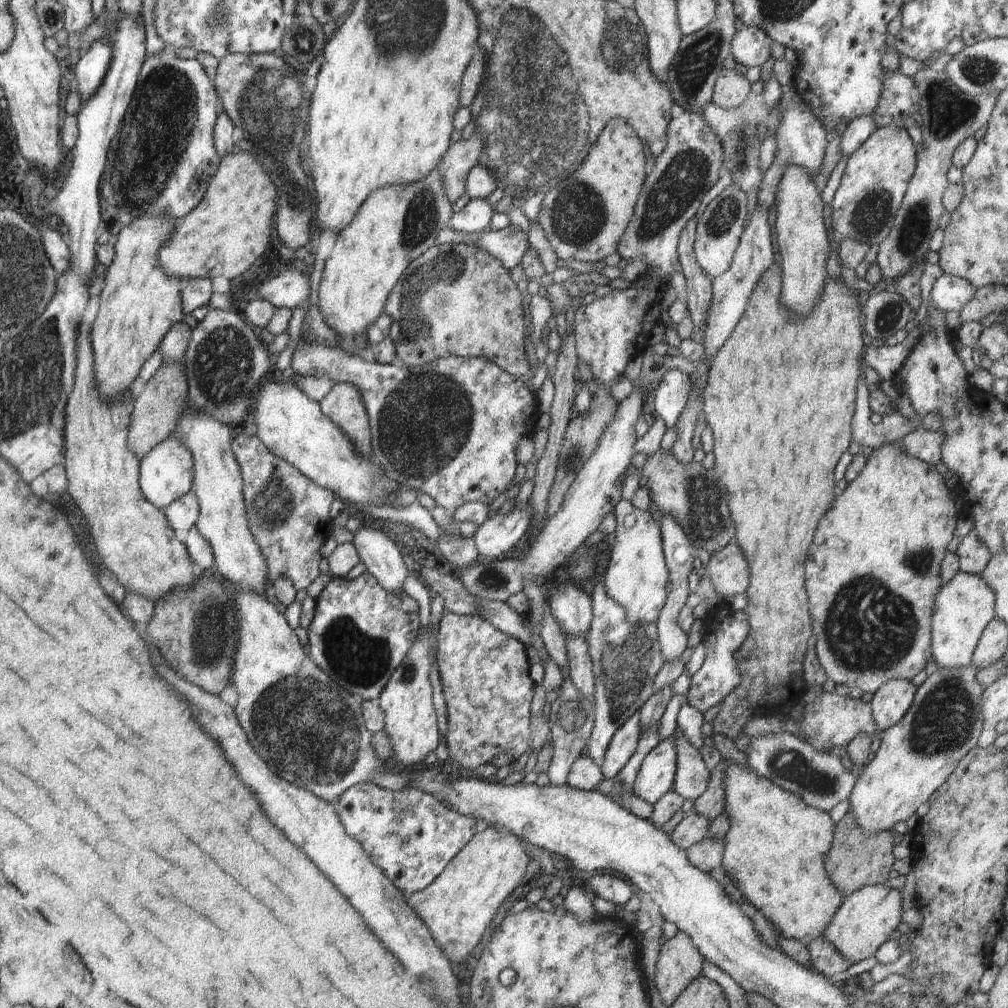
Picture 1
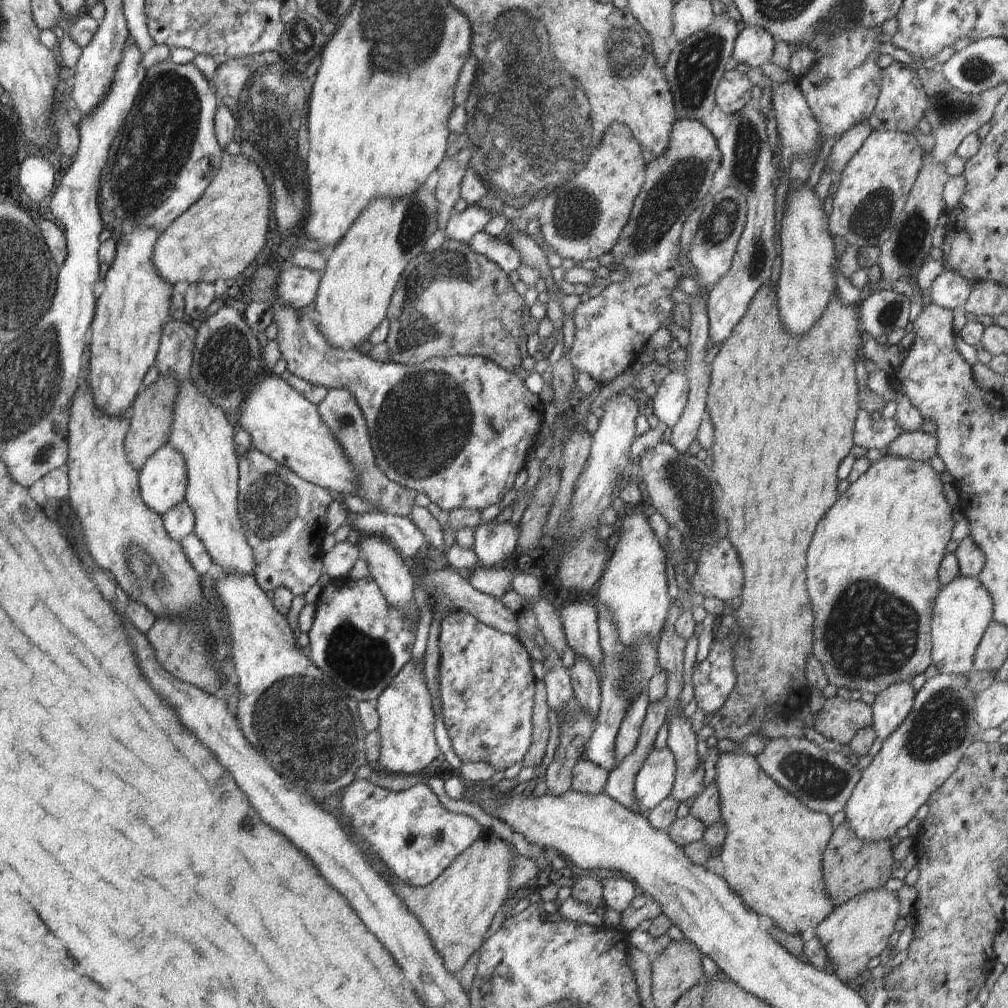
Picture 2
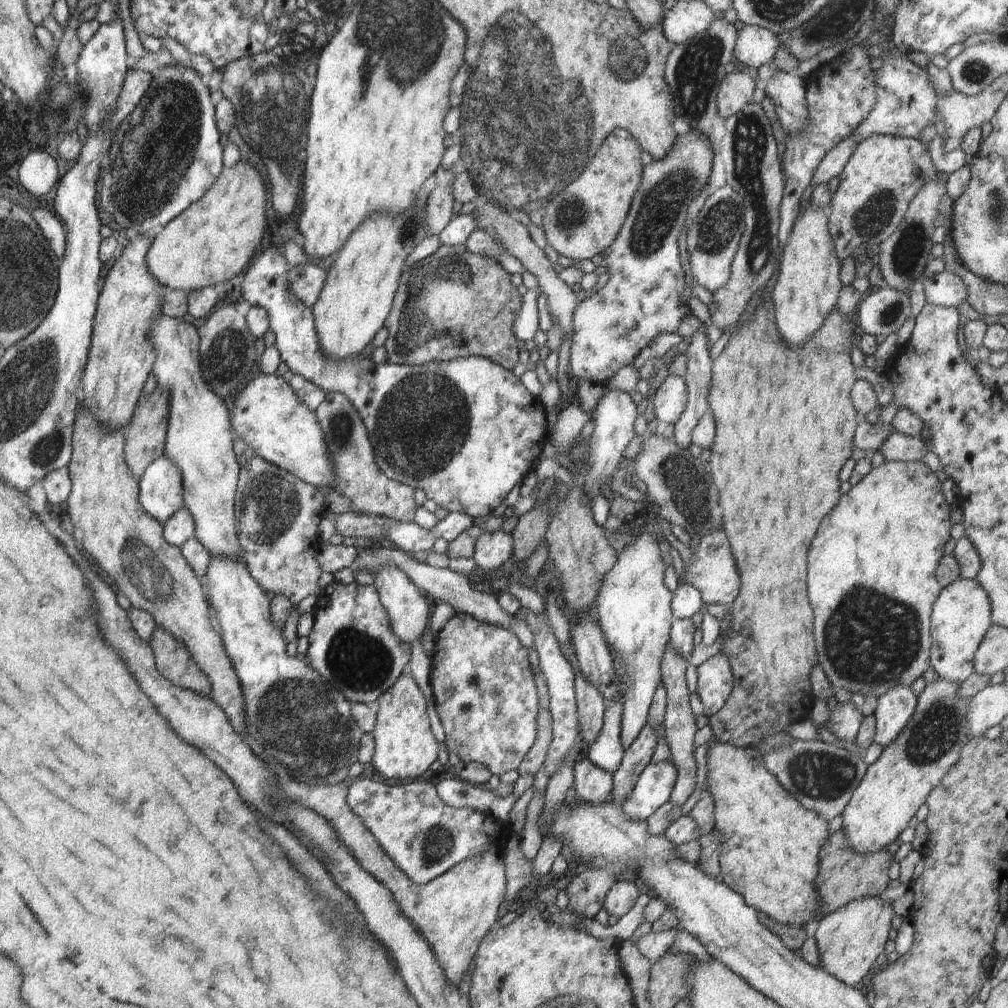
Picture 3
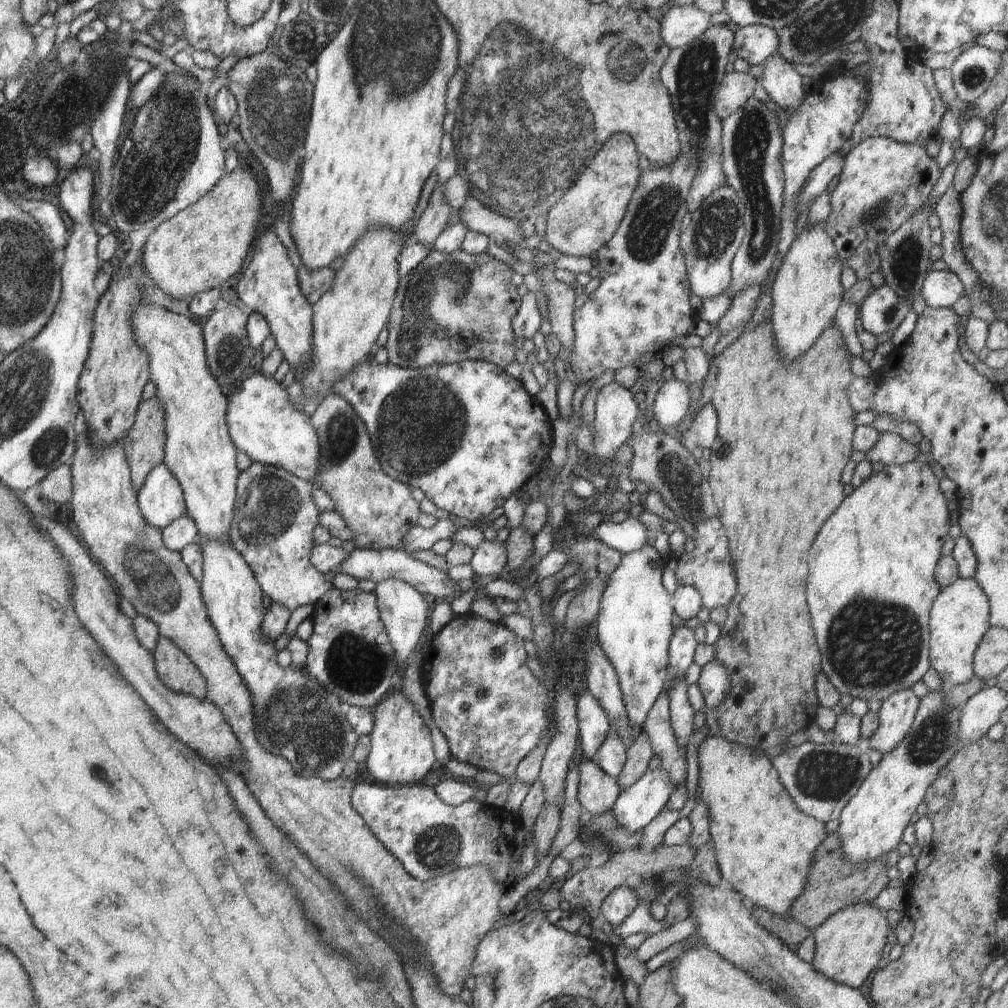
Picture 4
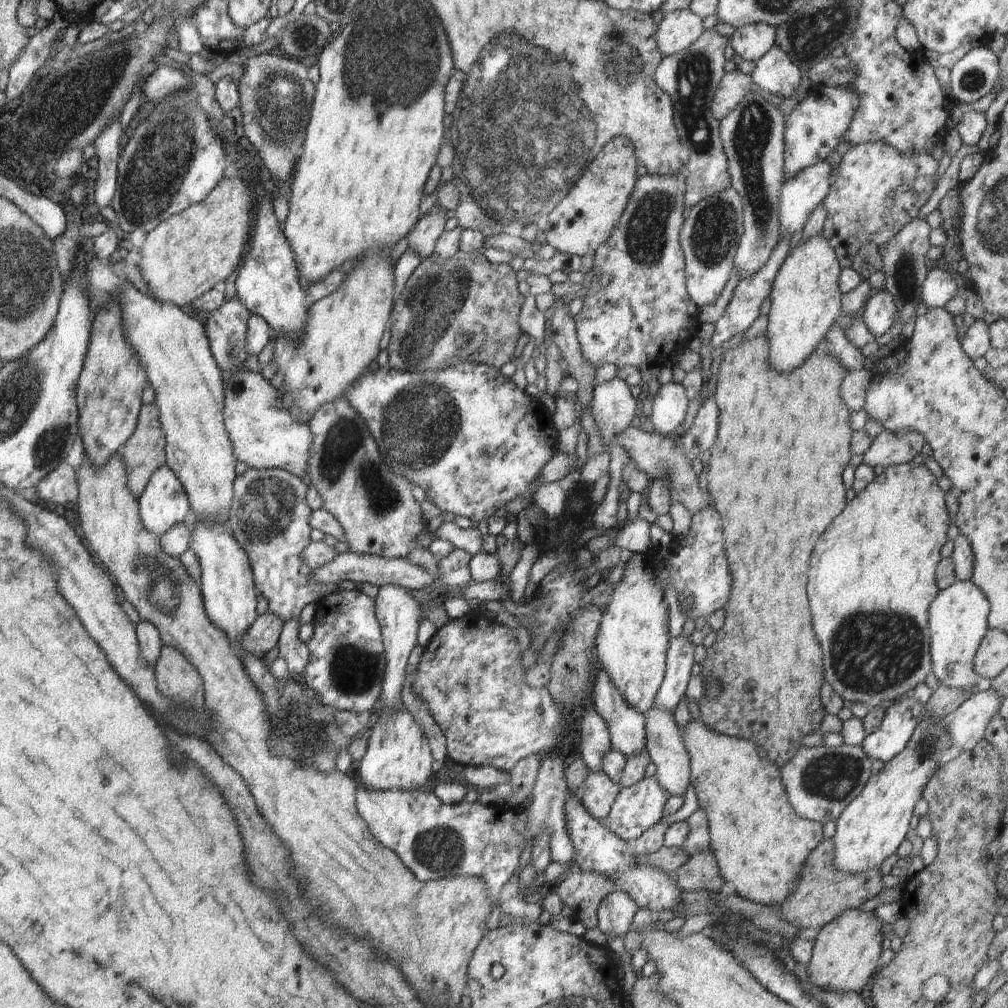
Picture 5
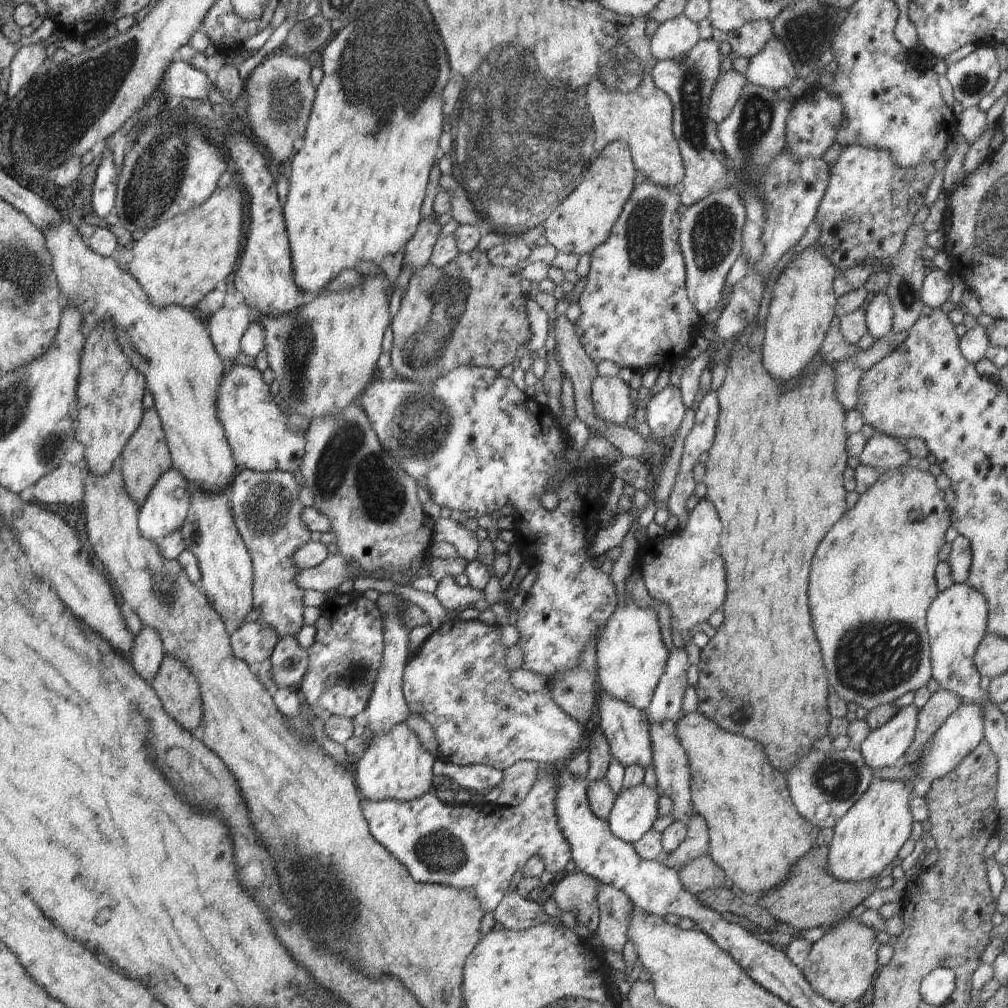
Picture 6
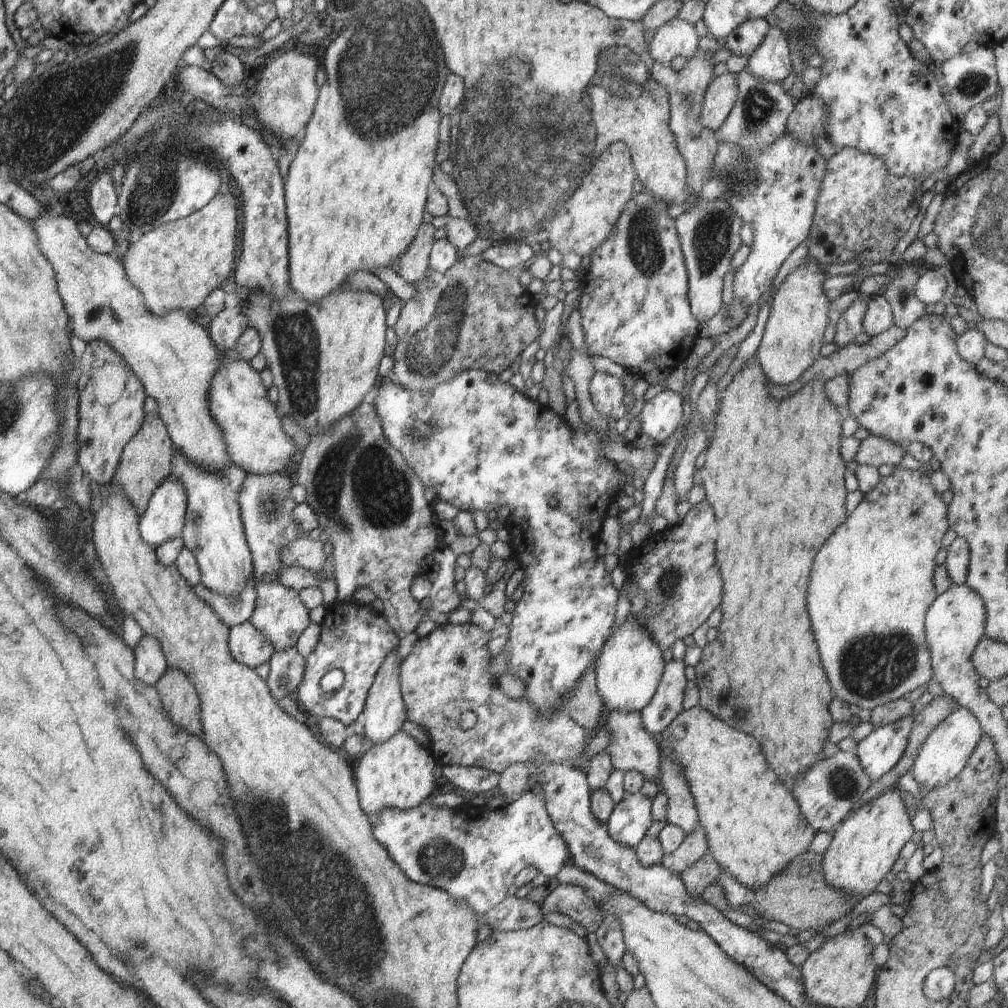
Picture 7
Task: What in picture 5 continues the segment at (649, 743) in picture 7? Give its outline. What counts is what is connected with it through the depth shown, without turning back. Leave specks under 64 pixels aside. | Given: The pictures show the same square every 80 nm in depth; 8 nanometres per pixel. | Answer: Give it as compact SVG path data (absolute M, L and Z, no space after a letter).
M601 667L596 674L592 693L592 706L601 714L609 728L612 749L619 750L628 758L640 751L646 751L645 716L637 713L615 688L610 675Z

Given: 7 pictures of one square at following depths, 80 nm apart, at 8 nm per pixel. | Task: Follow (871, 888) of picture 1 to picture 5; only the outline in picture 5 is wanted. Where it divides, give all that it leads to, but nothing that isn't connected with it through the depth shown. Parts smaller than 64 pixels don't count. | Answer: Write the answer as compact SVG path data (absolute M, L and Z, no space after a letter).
M858 907L845 910L818 931L810 962L803 966L811 981L831 991L860 993L868 984L874 970L881 967L880 954L885 938L882 922L874 912L865 912Z

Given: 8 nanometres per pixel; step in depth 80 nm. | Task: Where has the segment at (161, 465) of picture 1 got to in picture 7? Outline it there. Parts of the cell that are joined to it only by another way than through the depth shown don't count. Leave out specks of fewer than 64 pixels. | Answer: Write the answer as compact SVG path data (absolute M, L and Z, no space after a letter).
M166 477L153 490L146 510L139 517L141 539L155 550L167 540L181 538L186 509L184 487L174 477Z

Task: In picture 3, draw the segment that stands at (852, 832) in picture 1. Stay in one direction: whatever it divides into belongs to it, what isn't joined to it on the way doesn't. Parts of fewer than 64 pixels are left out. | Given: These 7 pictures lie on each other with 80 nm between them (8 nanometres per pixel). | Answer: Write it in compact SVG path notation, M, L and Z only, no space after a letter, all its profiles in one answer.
M842 828L830 833L829 839L819 852L819 875L815 880L817 893L821 900L821 912L819 913L821 918L853 900L878 897L882 894L888 888L890 882L888 869L893 862L893 857L886 848L869 853L859 853L850 846Z

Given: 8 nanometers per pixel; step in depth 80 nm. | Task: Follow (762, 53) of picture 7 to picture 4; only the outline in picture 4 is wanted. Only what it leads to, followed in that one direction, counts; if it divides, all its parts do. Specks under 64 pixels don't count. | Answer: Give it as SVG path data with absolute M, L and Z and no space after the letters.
M778 52L763 64L760 84L782 110L794 114L802 106L806 90L800 75Z

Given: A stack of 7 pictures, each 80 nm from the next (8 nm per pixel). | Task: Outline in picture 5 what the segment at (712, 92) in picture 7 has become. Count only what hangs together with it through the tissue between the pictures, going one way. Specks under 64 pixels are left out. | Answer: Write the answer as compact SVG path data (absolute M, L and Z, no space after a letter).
M740 70L724 73L716 89L712 112L716 119L728 116L754 88L751 76Z

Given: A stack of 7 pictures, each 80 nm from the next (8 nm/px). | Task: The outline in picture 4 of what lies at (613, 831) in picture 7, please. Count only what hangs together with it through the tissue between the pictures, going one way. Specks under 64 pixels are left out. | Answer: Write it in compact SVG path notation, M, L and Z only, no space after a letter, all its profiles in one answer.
M647 769L632 786L619 792L611 808L617 823L628 832L642 832L665 808L673 787L664 769Z

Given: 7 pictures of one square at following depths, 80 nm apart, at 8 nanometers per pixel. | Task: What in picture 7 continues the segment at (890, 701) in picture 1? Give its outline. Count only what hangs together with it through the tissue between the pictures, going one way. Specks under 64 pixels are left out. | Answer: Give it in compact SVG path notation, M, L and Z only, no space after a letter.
M906 715L896 722L875 728L854 748L871 782L894 768L908 744L915 717Z

